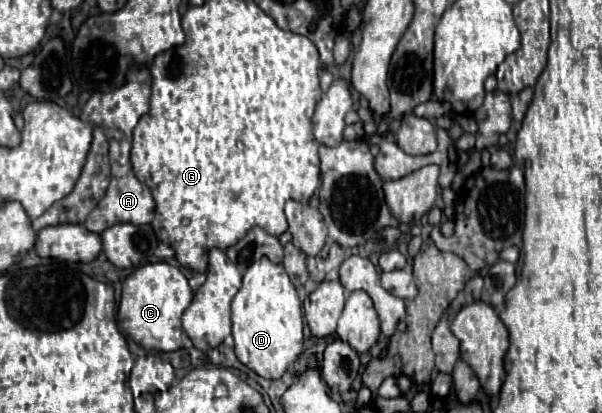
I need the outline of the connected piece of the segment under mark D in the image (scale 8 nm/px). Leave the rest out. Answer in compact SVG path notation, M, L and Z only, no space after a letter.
M268 258L254 262L246 270L242 288L232 300L232 336L238 360L262 378L282 378L304 350L302 328L302 302L284 266Z

